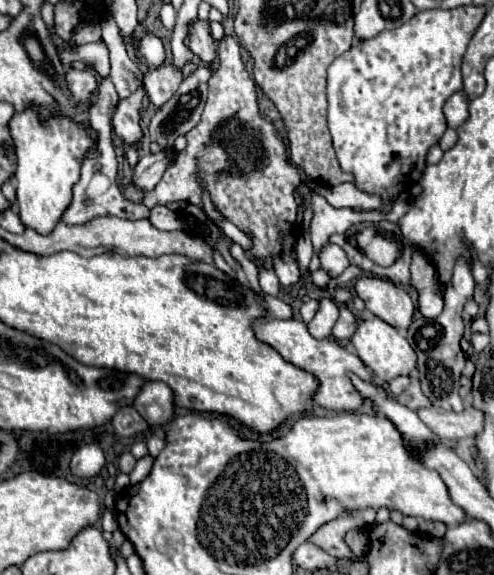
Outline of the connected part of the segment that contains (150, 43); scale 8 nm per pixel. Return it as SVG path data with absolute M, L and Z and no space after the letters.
M147 34L139 40L137 44L137 56L143 60L145 66L153 68L153 66L161 66L165 62L165 48L163 48L163 42L153 36L153 34Z

